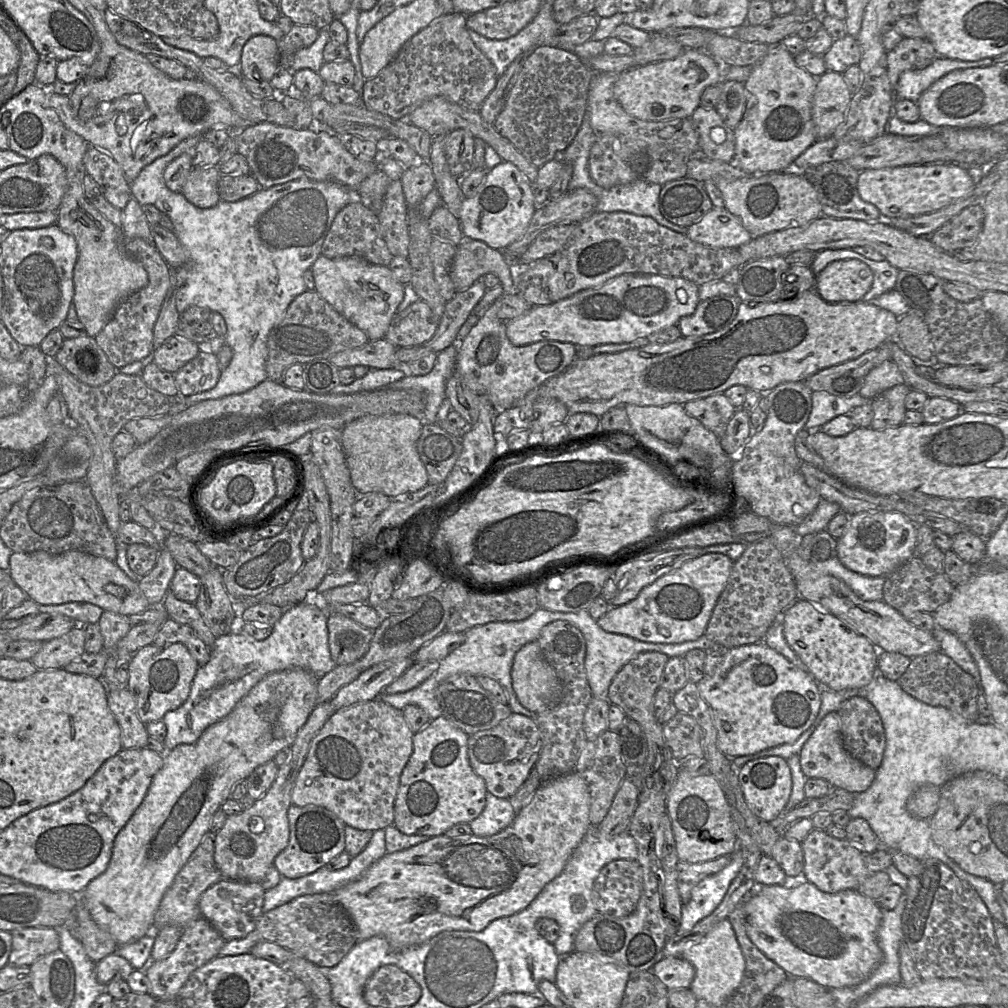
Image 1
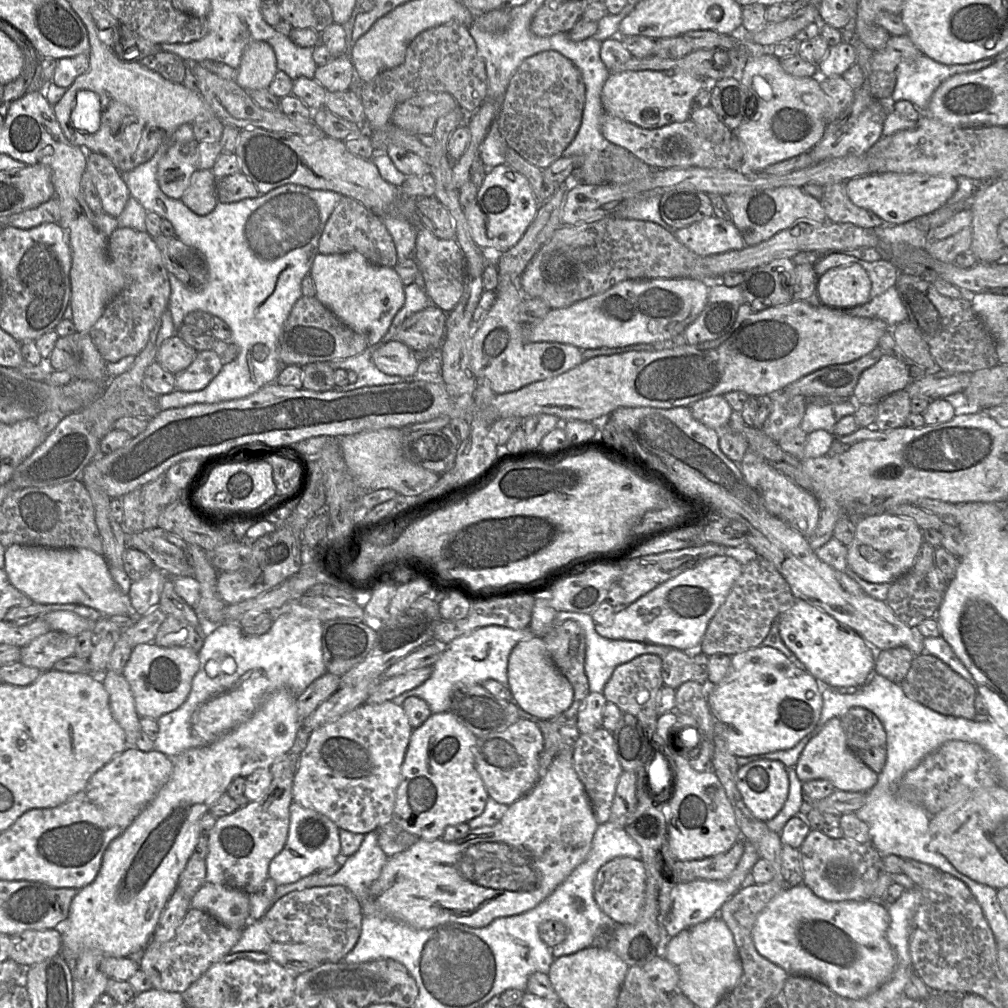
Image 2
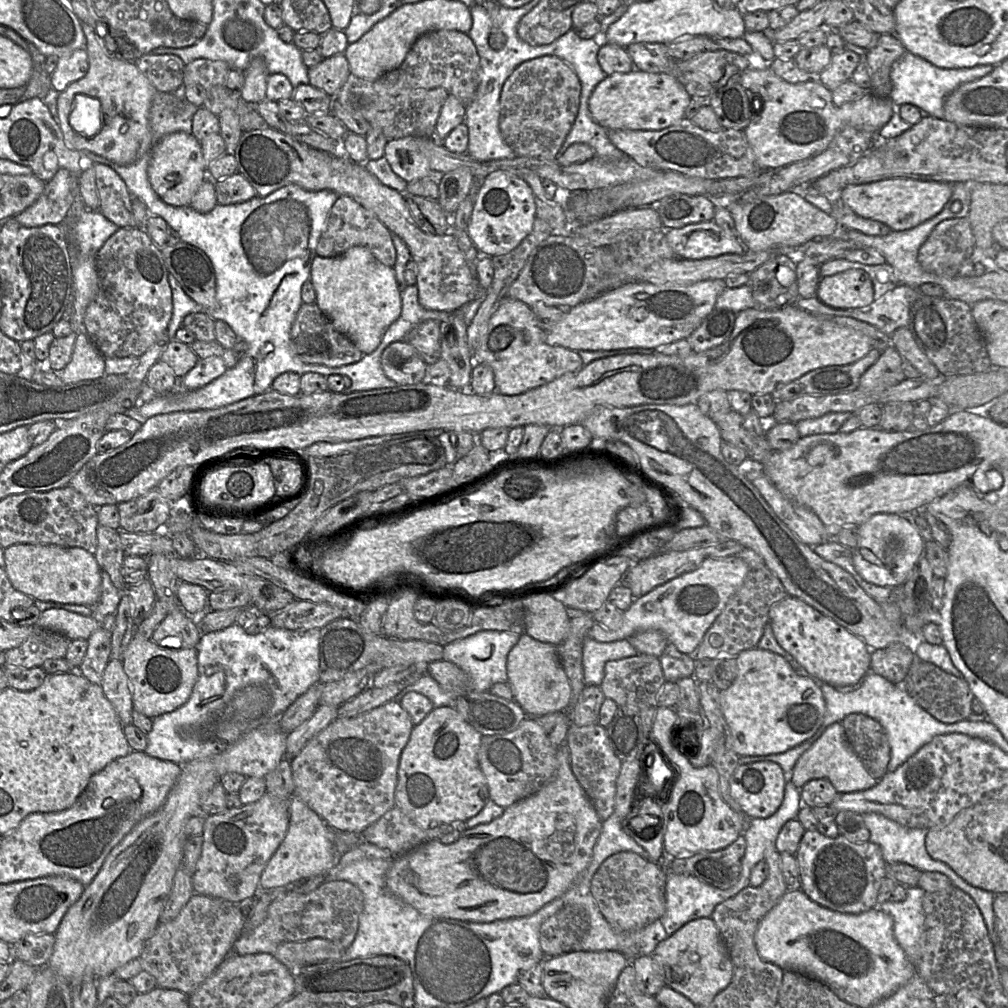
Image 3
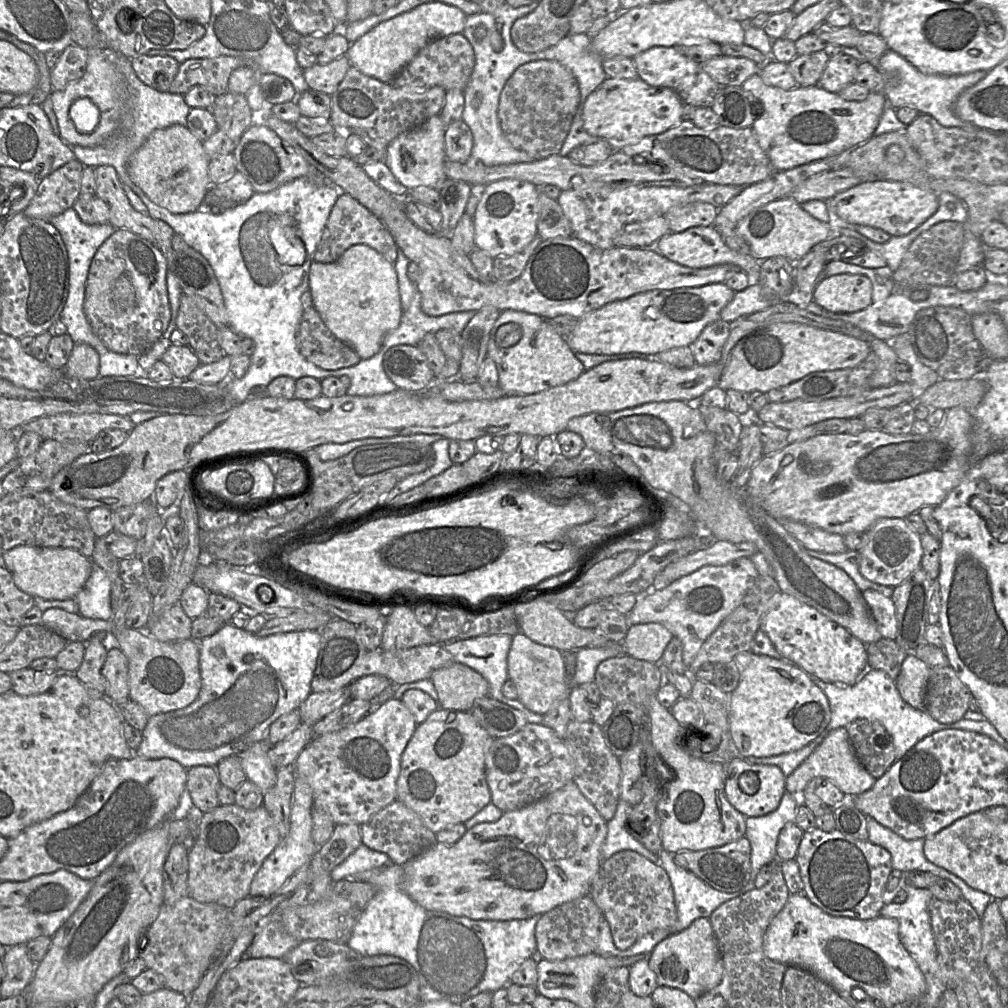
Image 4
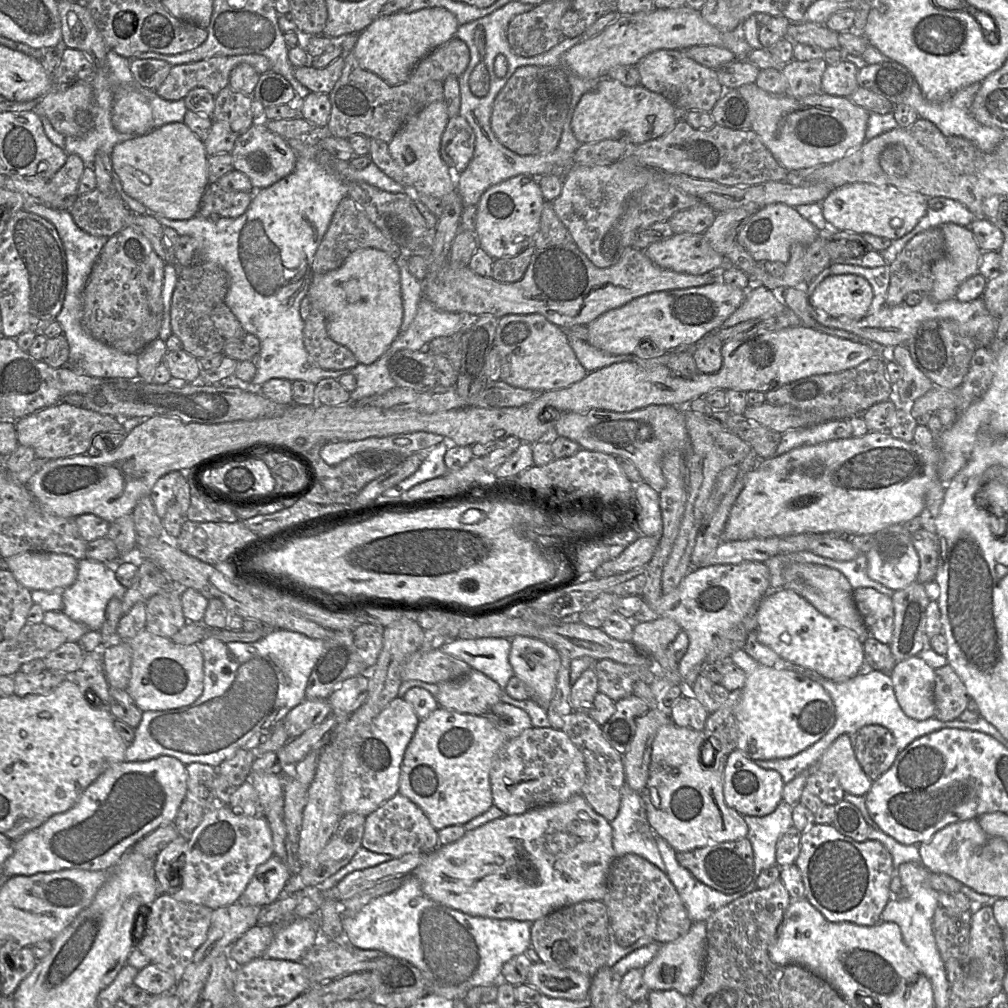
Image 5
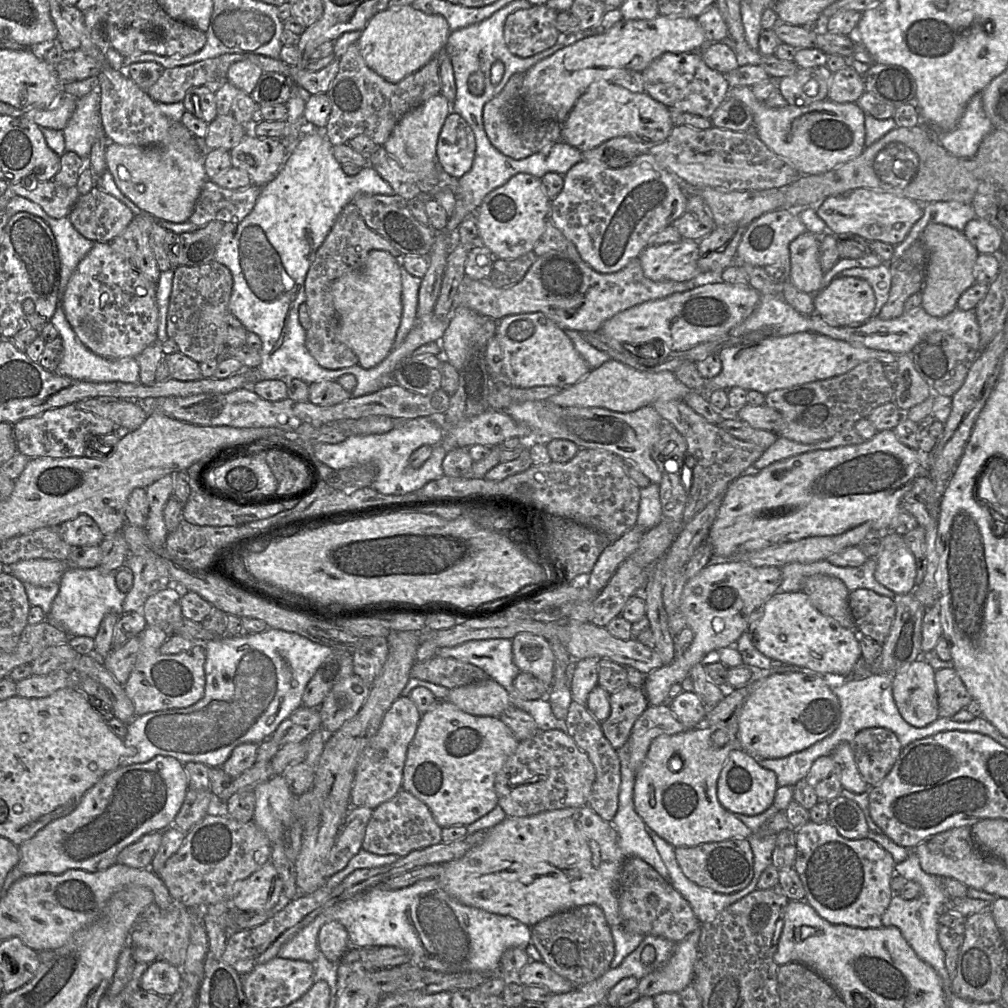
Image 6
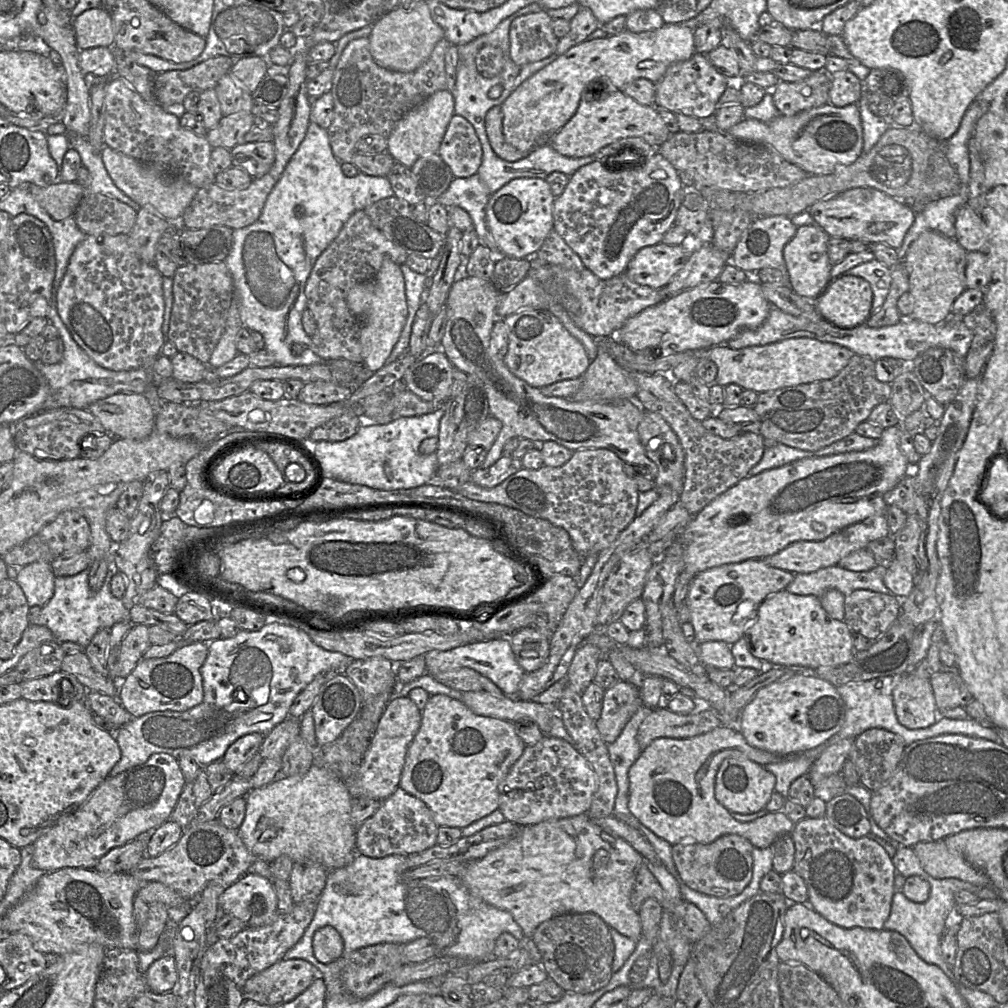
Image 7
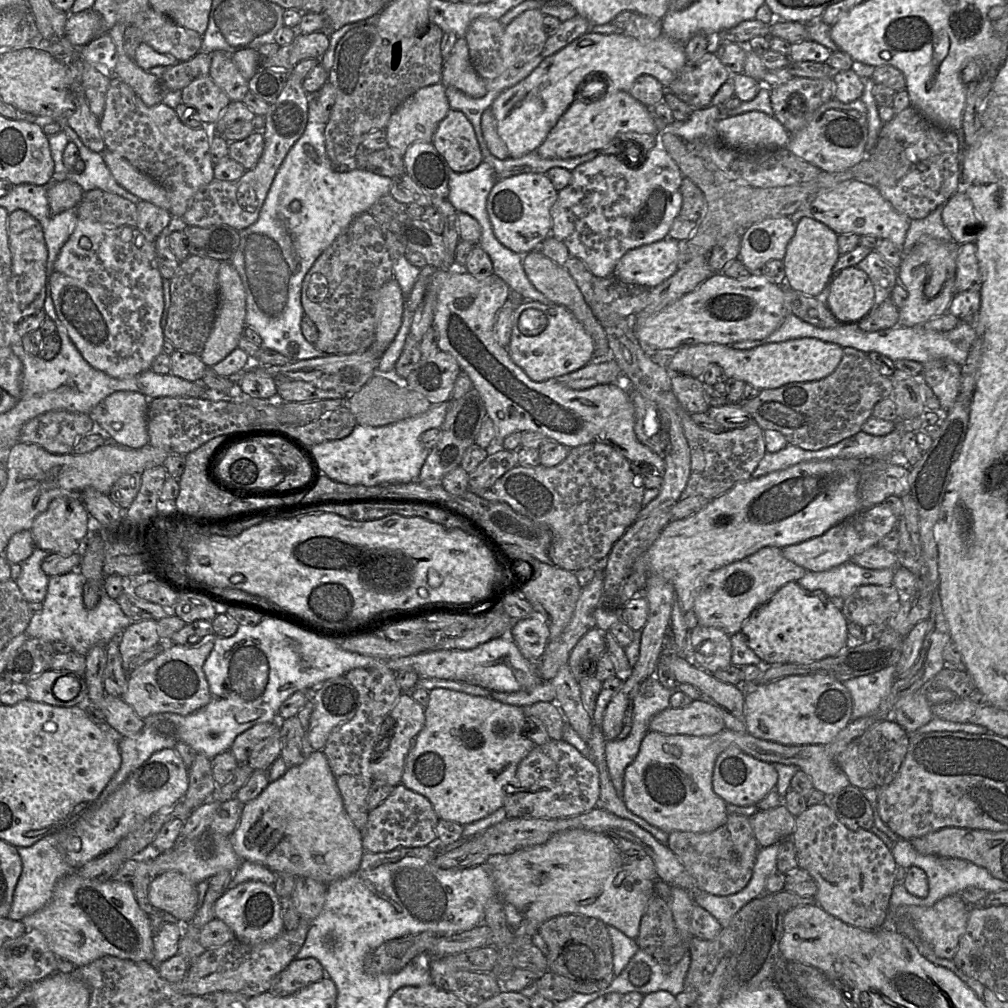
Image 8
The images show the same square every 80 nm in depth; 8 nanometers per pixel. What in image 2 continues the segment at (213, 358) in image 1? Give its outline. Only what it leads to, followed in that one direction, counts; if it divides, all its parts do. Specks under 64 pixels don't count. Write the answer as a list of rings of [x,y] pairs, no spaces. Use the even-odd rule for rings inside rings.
[[[213,350],[197,352],[195,360],[175,375],[176,389],[184,392],[204,389],[222,366],[222,359]]]

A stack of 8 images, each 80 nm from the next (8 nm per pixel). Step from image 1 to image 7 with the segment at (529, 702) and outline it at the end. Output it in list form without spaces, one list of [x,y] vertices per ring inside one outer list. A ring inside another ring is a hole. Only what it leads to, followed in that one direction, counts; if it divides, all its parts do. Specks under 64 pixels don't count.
[[[534,627],[512,633],[510,642],[516,661],[525,672],[538,670],[549,656],[549,637]]]

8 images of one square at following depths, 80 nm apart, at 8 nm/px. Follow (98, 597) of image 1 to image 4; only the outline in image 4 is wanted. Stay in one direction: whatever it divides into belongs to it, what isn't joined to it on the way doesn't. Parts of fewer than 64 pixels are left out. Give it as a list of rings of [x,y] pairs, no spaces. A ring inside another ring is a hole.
[[[16,546],[2,553],[6,569],[12,574],[15,585],[32,597],[47,600],[74,599],[91,574],[92,560],[73,548],[44,548]]]

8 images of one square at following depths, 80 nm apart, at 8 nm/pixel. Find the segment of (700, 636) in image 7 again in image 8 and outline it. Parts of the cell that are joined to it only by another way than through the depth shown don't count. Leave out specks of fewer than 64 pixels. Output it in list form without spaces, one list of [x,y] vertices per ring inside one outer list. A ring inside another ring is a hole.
[[[771,546],[713,570],[702,580],[694,599],[693,611],[698,624],[719,628],[730,636],[738,633],[758,605],[768,600],[786,583],[801,579],[806,572],[805,568],[786,559],[781,548]]]

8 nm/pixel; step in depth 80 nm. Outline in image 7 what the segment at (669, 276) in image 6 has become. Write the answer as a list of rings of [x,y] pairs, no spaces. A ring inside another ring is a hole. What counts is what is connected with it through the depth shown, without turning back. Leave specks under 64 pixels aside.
[[[663,242],[640,249],[630,260],[625,274],[630,280],[654,289],[665,287],[684,266],[692,251]]]

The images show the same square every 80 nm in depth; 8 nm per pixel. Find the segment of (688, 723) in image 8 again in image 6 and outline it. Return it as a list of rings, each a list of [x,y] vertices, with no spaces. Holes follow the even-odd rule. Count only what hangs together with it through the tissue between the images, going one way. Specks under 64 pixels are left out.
[[[649,706],[635,722],[630,735],[630,766],[633,772],[636,774],[642,766],[654,739],[686,730],[669,707]]]

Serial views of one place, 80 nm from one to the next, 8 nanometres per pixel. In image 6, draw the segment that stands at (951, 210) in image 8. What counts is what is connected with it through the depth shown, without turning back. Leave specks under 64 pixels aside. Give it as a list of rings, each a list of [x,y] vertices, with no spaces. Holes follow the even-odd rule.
[[[982,218],[970,220],[962,232],[979,253],[998,254],[1003,249],[1002,234]]]

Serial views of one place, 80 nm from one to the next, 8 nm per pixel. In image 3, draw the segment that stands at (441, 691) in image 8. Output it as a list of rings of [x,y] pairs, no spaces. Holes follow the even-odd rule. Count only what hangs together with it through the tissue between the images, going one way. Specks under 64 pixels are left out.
[[[452,706],[434,708],[420,724],[414,726],[400,756],[395,806],[420,827],[429,839],[437,839],[441,834],[446,834],[443,828],[450,828],[455,822],[465,823],[489,801],[487,781],[479,764],[482,737]]]

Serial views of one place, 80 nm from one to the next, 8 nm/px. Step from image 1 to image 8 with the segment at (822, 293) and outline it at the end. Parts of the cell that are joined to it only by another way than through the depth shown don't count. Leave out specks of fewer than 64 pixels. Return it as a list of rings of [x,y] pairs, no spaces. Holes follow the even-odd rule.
[[[852,266],[841,270],[836,276],[833,276],[832,268],[832,277],[828,287],[827,307],[840,323],[858,323],[871,312],[874,304],[874,287],[868,274],[863,270]]]

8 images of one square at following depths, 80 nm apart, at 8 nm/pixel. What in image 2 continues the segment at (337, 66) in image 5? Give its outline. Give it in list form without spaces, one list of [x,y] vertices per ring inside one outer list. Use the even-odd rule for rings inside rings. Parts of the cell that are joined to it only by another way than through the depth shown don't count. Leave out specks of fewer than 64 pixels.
[[[340,54],[329,63],[318,66],[313,79],[327,92],[338,92],[350,89],[353,81],[359,77],[350,58]]]

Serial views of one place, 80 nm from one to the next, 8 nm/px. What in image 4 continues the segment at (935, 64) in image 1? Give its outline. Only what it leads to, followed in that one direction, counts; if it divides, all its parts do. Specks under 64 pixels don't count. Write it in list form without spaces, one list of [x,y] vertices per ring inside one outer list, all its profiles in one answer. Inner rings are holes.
[[[891,50],[881,56],[877,69],[888,76],[884,90],[888,106],[896,110],[903,106],[914,107],[920,114],[934,117],[944,127],[977,129],[975,125],[959,118],[954,106],[961,93],[981,81],[988,71],[977,70],[963,75],[924,74],[901,55]]]

